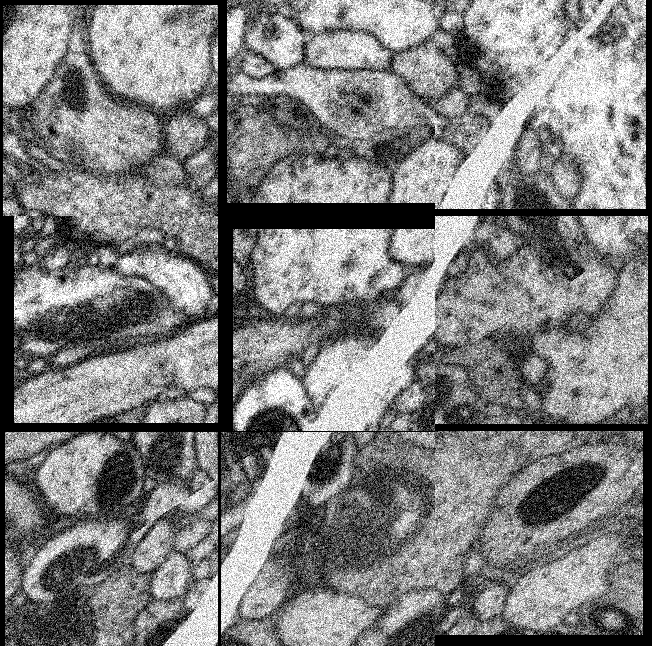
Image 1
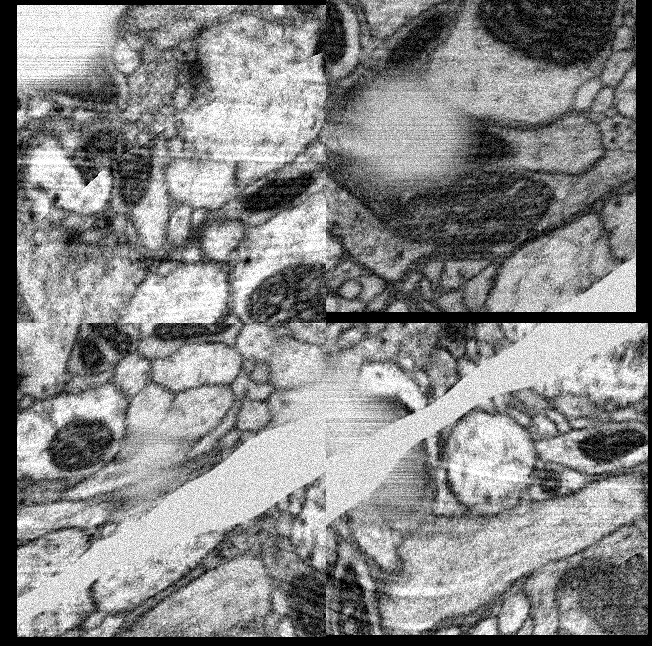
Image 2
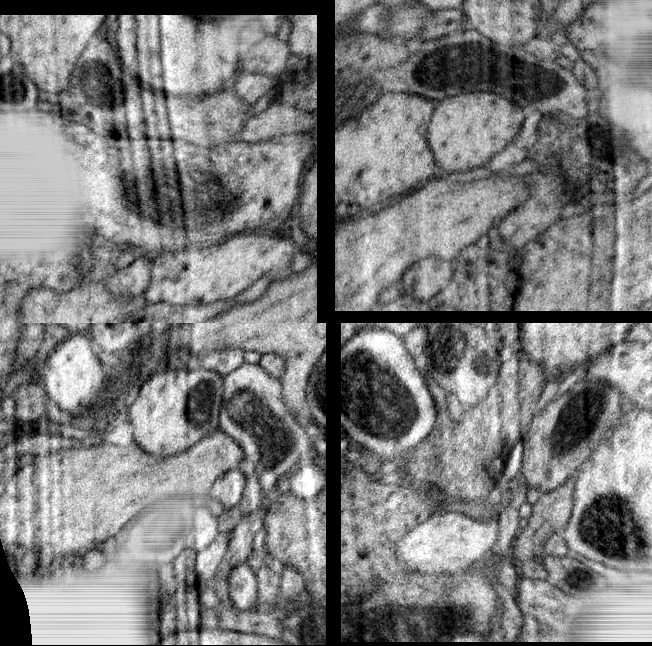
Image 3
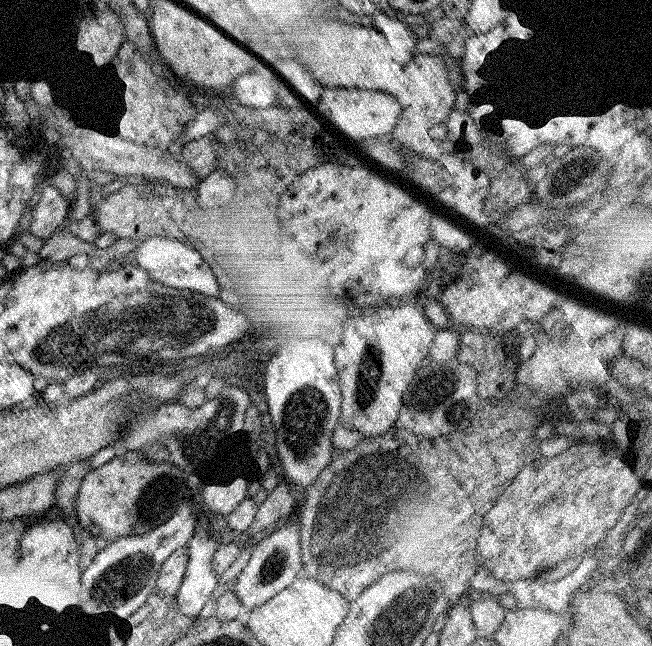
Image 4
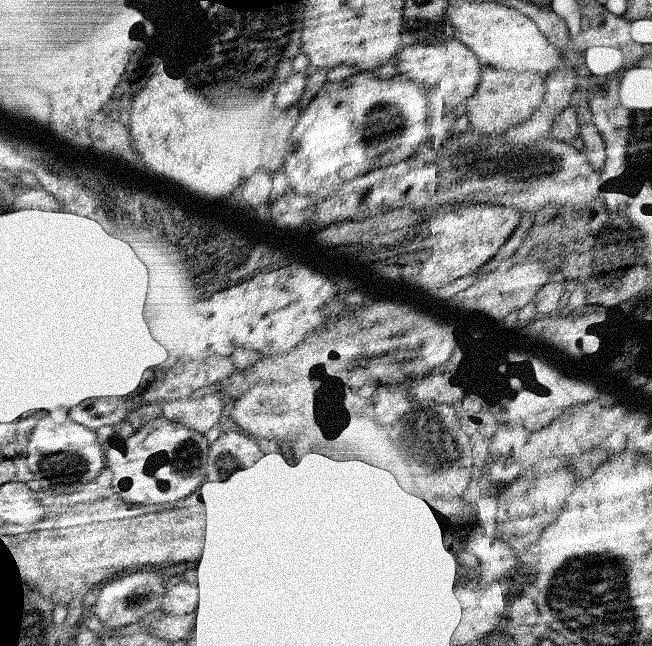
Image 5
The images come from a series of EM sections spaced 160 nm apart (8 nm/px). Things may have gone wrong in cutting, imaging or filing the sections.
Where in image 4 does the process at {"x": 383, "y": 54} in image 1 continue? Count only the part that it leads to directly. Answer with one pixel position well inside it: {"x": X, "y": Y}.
{"x": 354, "y": 115}

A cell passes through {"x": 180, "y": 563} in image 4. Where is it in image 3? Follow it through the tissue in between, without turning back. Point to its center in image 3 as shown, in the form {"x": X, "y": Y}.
{"x": 206, "y": 525}

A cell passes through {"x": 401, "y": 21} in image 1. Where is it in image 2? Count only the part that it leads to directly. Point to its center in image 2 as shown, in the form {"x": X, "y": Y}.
{"x": 191, "y": 367}

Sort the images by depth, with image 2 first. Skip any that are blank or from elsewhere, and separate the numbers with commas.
2, 5, 3, 1, 4

